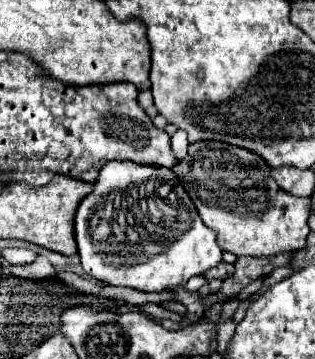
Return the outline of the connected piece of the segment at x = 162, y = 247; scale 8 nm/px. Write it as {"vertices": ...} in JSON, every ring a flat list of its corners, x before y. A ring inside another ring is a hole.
{"vertices":[[110,160,102,166,98,180,94,182,94,190,76,208,74,234,86,274,112,286,126,286,142,292,174,290,184,286,188,278,206,272,222,260,222,250,216,244,216,232,204,226,174,170,146,166,132,160]]}

